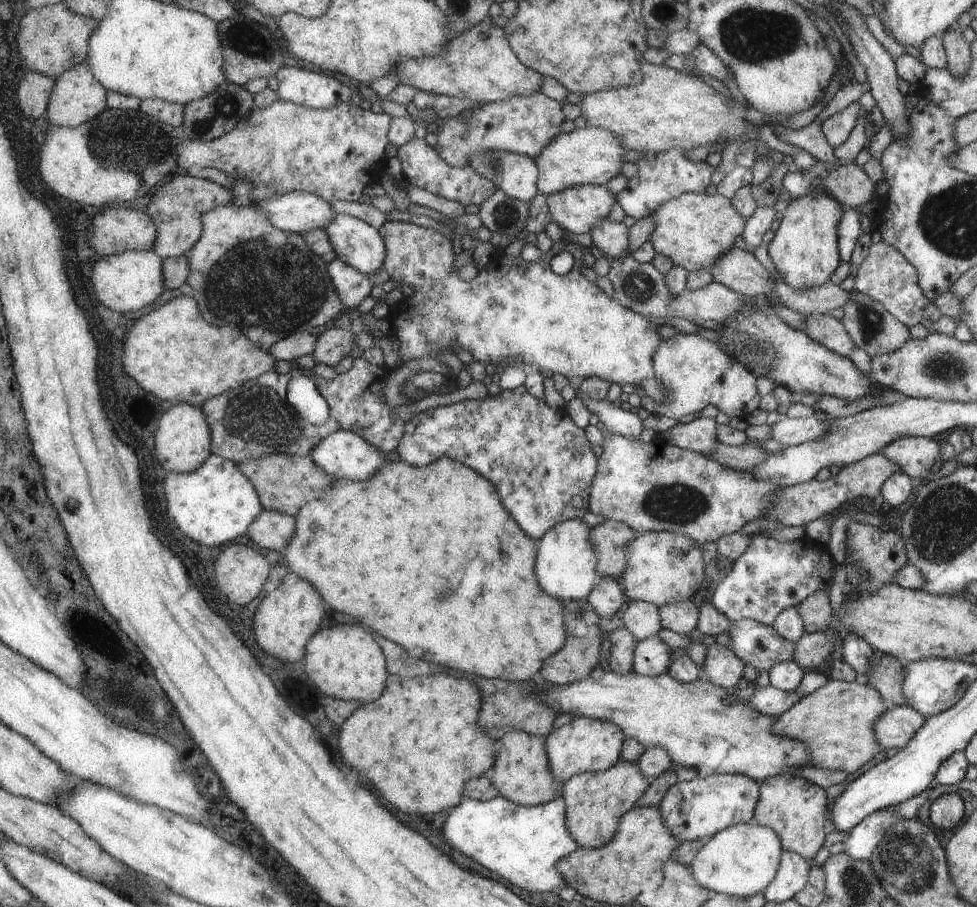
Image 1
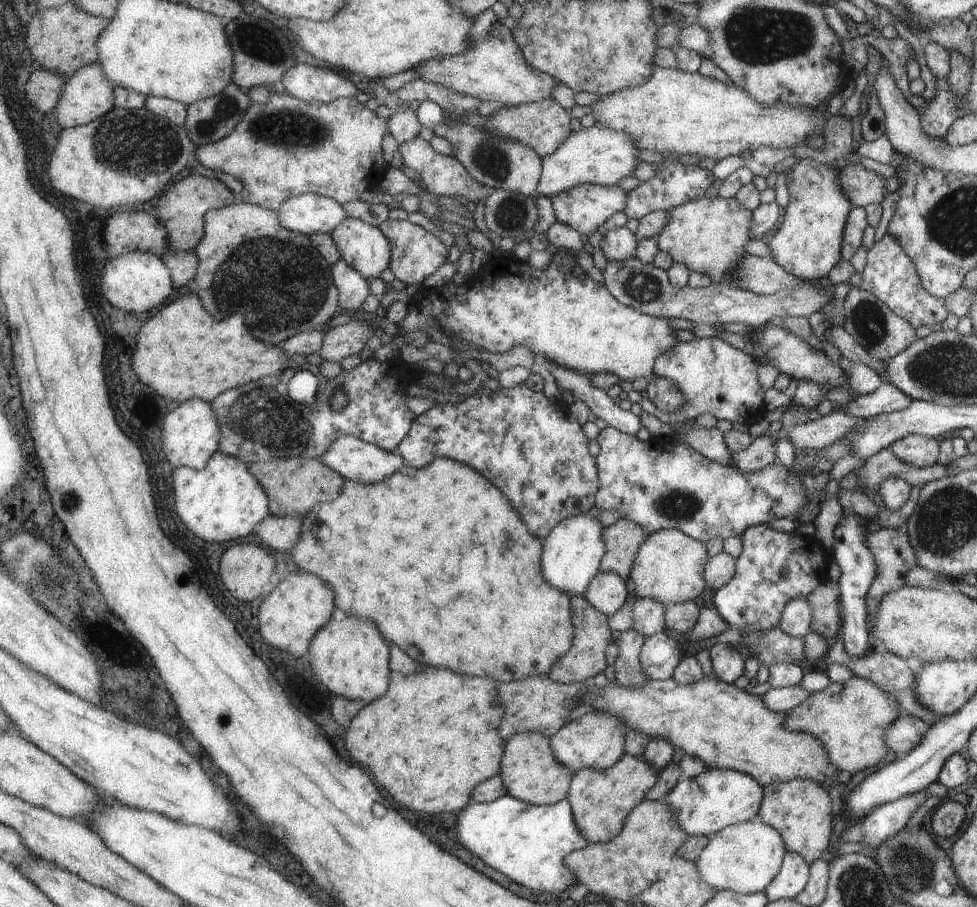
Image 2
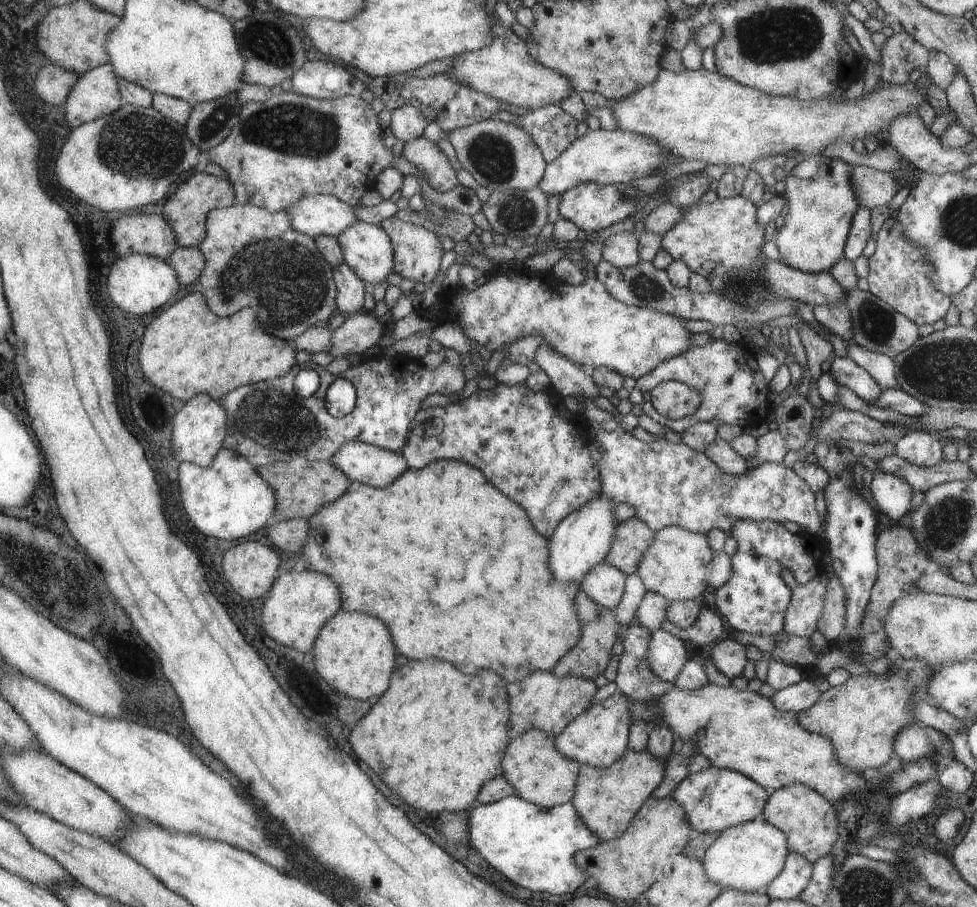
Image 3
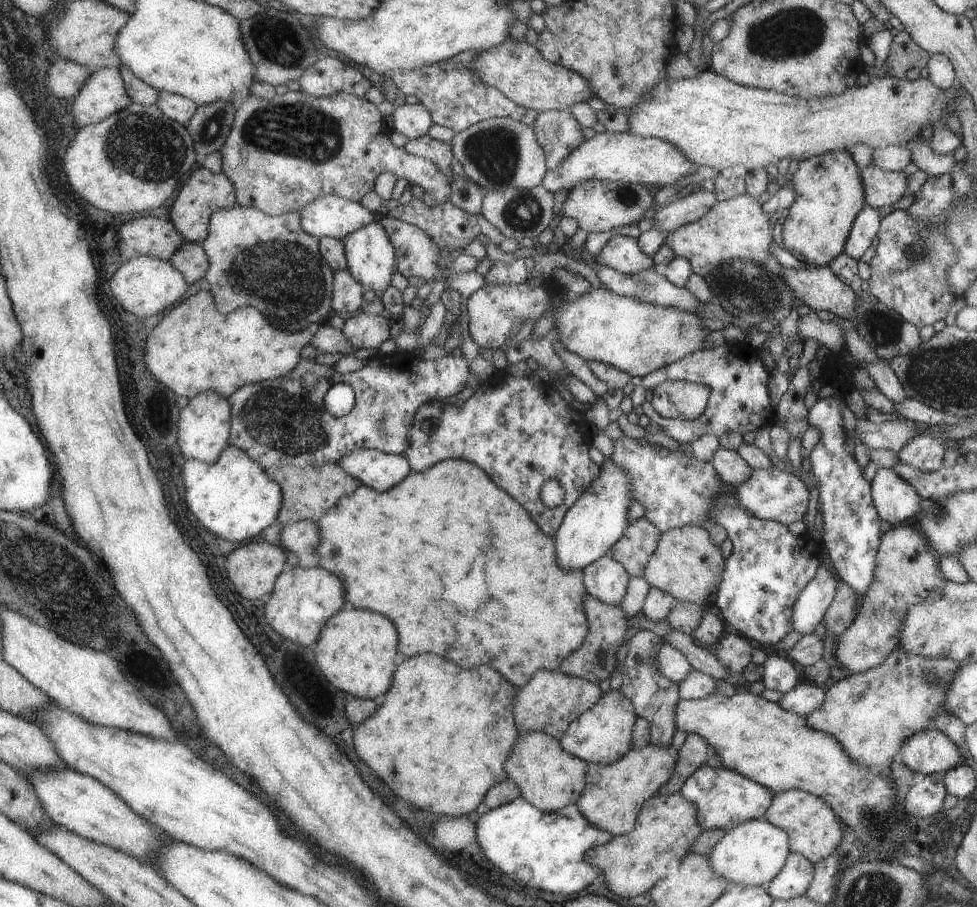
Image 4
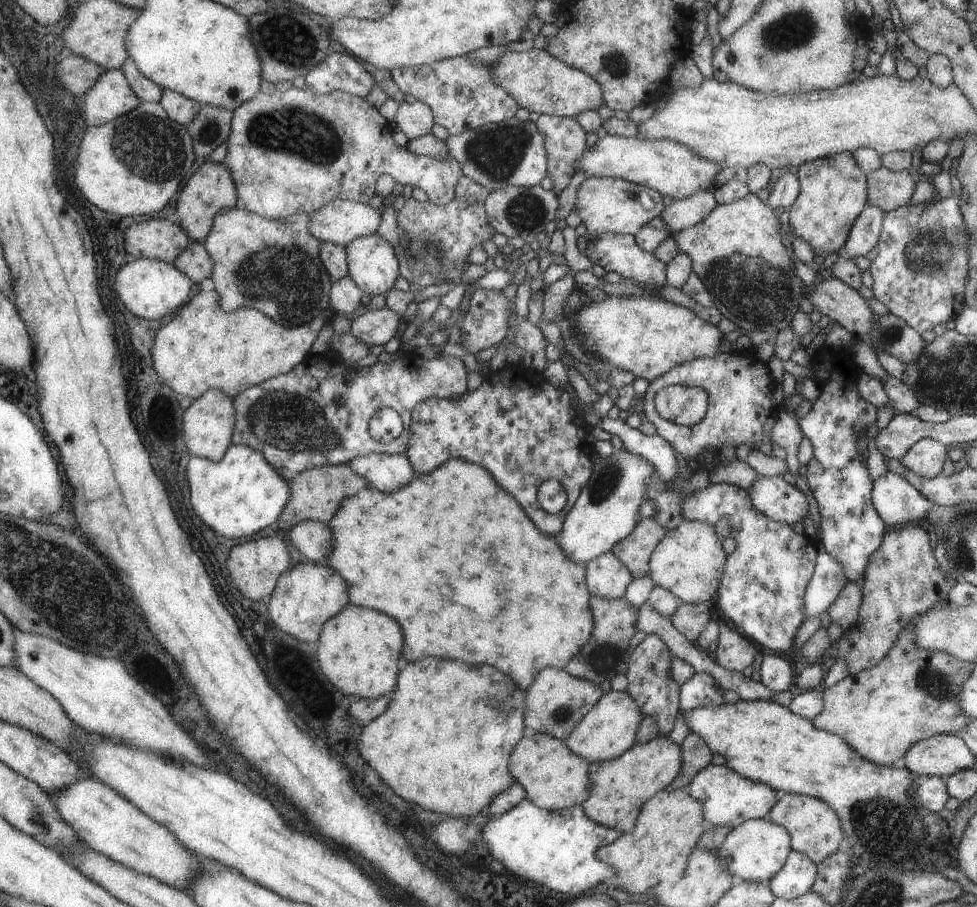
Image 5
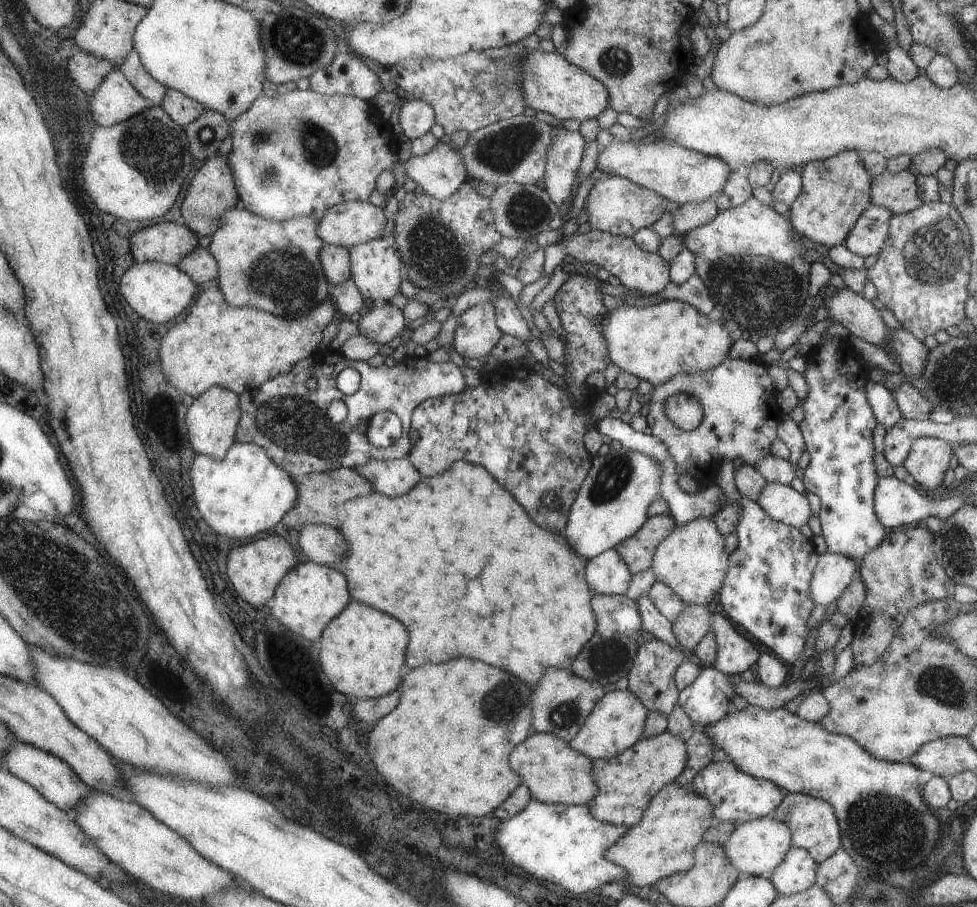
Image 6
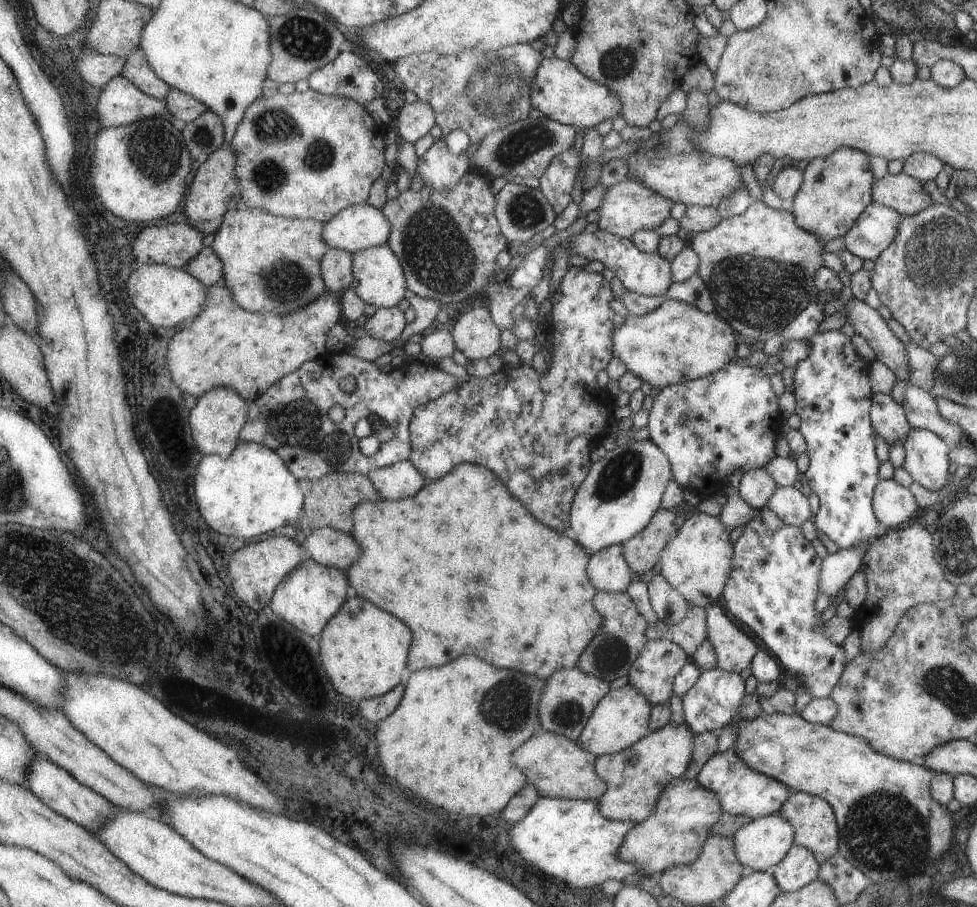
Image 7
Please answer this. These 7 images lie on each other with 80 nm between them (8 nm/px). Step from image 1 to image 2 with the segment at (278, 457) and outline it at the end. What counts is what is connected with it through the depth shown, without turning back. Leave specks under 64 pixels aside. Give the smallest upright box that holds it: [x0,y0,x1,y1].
[249,457,343,516]

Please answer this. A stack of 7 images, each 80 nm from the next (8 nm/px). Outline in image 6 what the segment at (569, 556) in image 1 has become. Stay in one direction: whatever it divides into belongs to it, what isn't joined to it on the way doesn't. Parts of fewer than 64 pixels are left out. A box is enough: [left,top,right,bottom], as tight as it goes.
[557,446,662,560]

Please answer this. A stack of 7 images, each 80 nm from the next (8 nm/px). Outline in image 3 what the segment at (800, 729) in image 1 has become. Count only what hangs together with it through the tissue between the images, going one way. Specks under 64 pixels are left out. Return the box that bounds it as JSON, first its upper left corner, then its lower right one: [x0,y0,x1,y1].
[796,656,937,772]

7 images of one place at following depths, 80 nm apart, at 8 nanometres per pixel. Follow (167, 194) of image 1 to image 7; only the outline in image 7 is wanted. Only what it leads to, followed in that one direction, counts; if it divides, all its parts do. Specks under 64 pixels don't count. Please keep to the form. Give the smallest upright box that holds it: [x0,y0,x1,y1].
[184,143,242,235]

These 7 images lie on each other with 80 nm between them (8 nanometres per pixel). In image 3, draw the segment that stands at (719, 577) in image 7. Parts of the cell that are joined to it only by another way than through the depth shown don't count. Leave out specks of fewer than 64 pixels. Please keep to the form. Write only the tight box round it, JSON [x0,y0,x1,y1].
[637,526,712,603]

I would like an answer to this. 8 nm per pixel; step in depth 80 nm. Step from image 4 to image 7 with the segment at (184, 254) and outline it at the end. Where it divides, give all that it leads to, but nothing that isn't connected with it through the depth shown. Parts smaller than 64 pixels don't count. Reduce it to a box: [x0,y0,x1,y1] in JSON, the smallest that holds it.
[184,247,225,288]

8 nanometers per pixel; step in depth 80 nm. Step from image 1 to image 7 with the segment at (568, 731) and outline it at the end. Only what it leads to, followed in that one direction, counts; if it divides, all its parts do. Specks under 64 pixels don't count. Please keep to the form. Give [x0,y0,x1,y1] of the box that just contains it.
[575,683,652,757]

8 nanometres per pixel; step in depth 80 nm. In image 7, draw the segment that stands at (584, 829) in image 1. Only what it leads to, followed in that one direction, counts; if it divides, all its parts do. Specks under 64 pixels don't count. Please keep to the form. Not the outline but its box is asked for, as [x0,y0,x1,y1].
[596,723,692,823]

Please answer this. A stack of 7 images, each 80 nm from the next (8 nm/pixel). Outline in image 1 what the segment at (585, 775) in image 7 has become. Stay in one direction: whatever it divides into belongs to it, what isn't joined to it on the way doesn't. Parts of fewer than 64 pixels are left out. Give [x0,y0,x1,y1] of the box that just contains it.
[490,731,561,806]

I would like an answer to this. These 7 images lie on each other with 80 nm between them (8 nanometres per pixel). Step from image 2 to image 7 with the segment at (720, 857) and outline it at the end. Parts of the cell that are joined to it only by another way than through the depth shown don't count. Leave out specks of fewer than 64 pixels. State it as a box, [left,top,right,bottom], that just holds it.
[732,813,795,871]

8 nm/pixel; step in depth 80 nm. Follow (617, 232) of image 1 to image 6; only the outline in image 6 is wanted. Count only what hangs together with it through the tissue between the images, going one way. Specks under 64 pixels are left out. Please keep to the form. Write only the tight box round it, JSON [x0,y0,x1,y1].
[542,229,671,295]

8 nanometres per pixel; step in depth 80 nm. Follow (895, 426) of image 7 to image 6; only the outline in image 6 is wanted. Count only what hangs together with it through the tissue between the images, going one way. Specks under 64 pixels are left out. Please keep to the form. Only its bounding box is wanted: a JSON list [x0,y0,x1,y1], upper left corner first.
[865,382,903,430]

